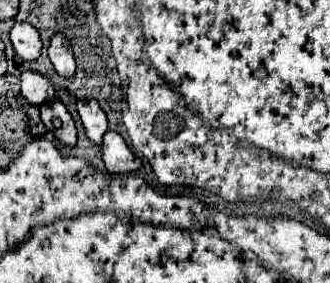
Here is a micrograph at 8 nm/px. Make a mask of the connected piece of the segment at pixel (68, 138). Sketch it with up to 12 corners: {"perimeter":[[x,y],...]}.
{"perimeter":[[49,98],[41,108],[43,124],[59,142],[75,146],[77,128],[65,104]]}

